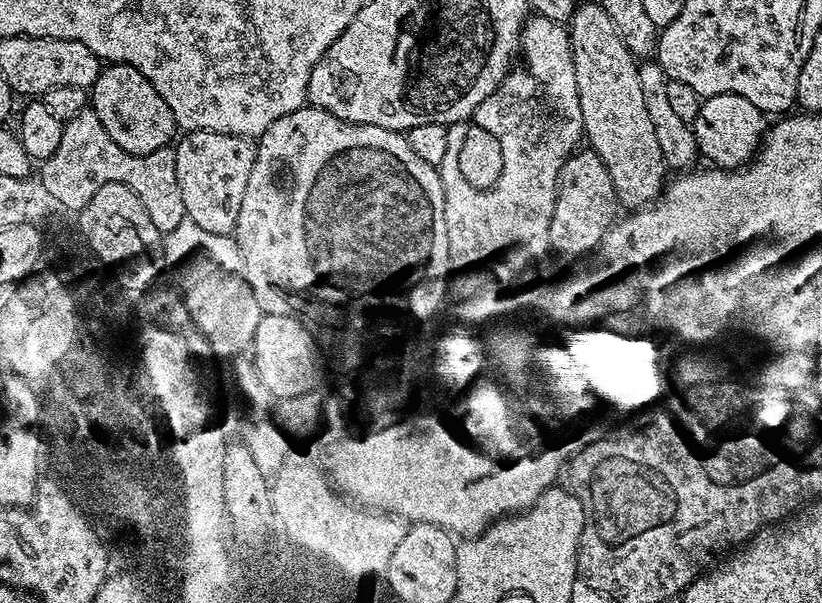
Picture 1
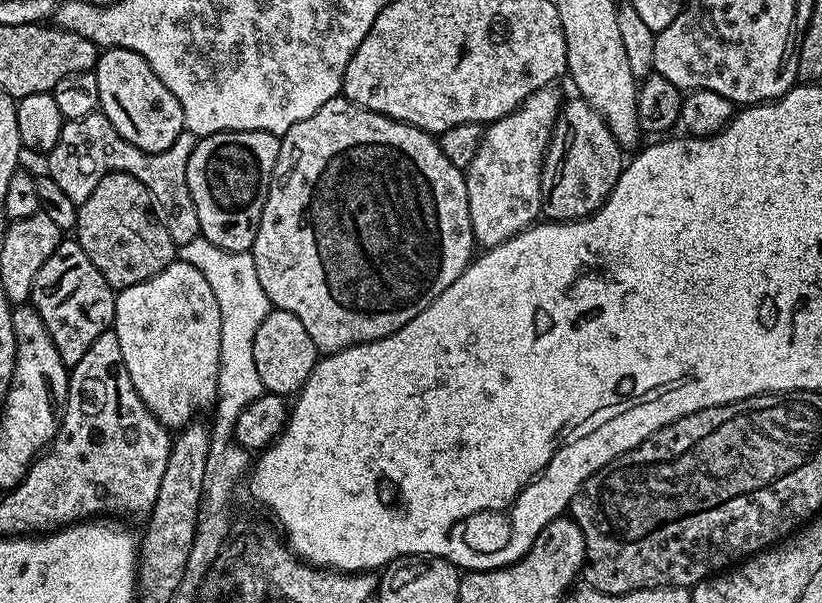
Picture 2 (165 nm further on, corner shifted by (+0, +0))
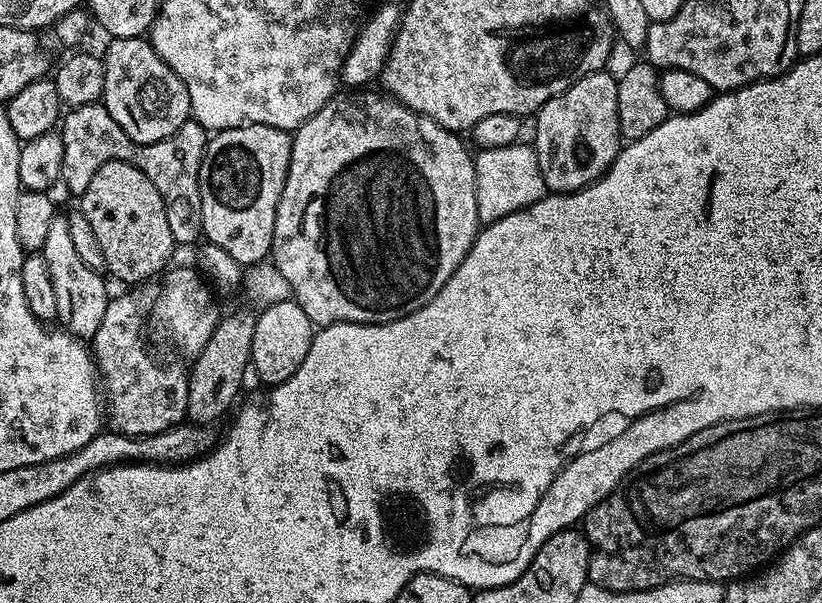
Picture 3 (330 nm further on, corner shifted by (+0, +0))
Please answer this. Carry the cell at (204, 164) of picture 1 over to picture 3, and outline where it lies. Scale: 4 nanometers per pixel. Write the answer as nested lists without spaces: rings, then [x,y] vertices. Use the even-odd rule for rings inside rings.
[[[243,124],[241,128],[227,128],[224,132],[215,133],[209,139],[208,145],[204,147],[204,157],[202,158],[202,166],[200,167],[200,193],[202,194],[202,233],[203,239],[214,246],[222,246],[222,250],[226,250],[226,254],[230,254],[230,258],[234,258],[234,262],[238,262],[242,266],[251,266],[269,259],[272,251],[272,239],[274,238],[274,218],[276,217],[276,207],[280,201],[280,195],[284,189],[286,182],[286,174],[290,166],[290,154],[292,153],[292,136],[283,128],[275,128],[274,126],[266,126],[265,124]]]

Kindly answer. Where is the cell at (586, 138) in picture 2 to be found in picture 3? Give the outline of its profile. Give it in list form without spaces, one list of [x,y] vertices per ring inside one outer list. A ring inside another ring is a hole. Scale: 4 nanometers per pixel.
[[[608,70],[588,72],[573,80],[572,85],[562,94],[547,100],[535,113],[536,157],[542,170],[544,187],[549,193],[576,192],[599,180],[616,161],[616,155],[622,147],[622,137],[618,126],[618,86],[617,77],[611,76]]]

